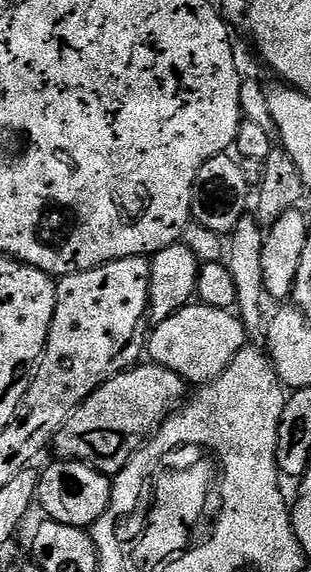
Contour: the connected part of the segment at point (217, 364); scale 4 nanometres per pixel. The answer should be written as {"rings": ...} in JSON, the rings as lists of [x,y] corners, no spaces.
{"rings":[[[201,301],[191,302],[181,307],[174,315],[169,315],[165,321],[157,324],[148,335],[148,355],[151,355],[157,366],[176,373],[190,385],[205,385],[213,379],[219,379],[228,369],[228,365],[247,346],[248,334],[246,327],[233,310],[224,307],[210,307]]]}

